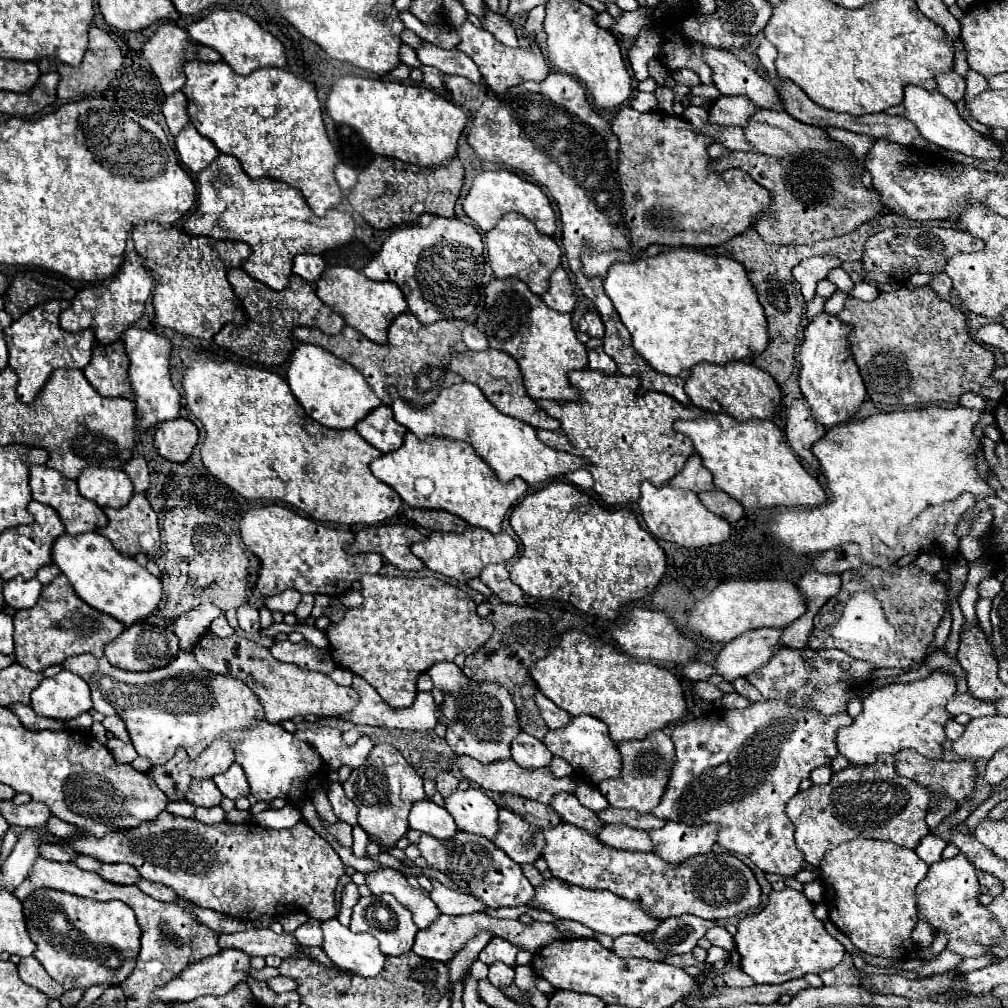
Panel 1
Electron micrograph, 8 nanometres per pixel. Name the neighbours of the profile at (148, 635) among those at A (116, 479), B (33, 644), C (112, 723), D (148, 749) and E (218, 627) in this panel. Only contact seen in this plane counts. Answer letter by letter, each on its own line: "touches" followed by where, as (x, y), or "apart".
A: apart
B: touches (111, 641)
C: apart
D: touches (140, 671)
E: apart

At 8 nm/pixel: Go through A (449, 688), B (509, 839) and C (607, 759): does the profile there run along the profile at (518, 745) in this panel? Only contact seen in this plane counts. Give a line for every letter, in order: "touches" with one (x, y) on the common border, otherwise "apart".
A: touches (511, 742)
B: apart
C: touches (548, 749)

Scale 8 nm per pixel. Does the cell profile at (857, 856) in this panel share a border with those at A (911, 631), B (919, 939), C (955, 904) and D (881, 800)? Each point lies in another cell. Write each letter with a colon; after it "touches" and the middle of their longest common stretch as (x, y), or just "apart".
A: apart
B: touches (911, 934)
C: touches (915, 892)
D: touches (866, 838)

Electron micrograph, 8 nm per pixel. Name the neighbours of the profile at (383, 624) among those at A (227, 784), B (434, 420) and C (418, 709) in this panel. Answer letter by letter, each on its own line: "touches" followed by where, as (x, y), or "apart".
A: apart
B: apart
C: touches (381, 696)

